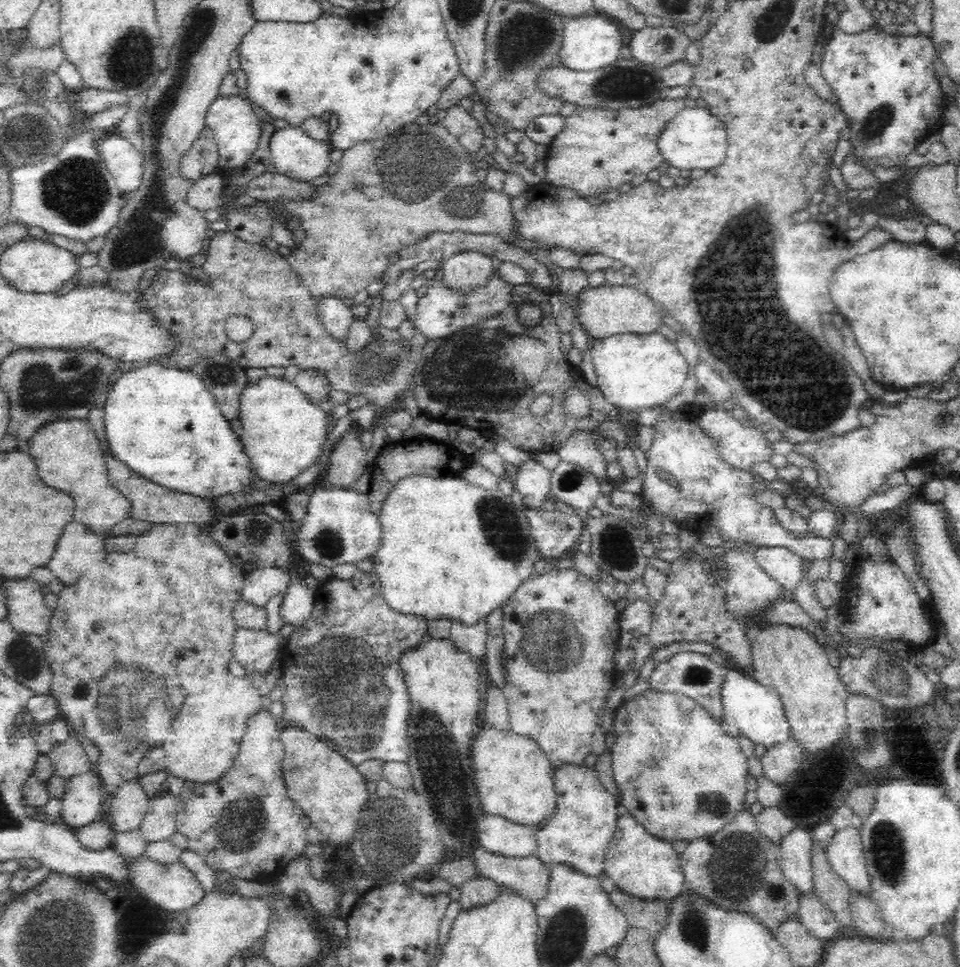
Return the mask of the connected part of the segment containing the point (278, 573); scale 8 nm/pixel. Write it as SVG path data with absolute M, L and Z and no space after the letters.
M260 566L245 573L243 601L264 607L274 594L286 591L289 584L287 567Z

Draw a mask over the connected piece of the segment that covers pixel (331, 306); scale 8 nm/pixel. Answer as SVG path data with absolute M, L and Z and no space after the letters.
M334 295L322 297L320 301L322 325L328 337L336 345L344 345L353 323L349 302Z

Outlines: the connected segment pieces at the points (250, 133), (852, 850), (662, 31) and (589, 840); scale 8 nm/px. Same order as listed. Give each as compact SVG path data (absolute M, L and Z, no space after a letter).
M216 96L216 99L208 105L204 123L205 129L211 132L216 142L219 151L219 166L223 172L241 167L256 151L261 134L260 124L248 100L245 100L243 96Z
M852 828L836 831L826 855L832 873L846 883L851 893L872 899L871 878L858 831Z
M664 23L658 27L637 29L636 34L631 36L629 46L634 58L650 66L663 68L684 61L690 43L686 33L680 32L671 23Z
M561 764L553 771L557 806L553 814L537 829L538 850L536 854L550 864L562 864L574 871L597 877L604 873L604 860L607 858L608 845L616 832L621 809L612 792L598 781L593 767L584 764Z

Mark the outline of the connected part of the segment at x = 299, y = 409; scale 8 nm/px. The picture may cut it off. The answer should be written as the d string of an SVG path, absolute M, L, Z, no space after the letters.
M265 376L250 386L240 395L239 420L242 424L239 440L246 455L251 474L273 485L298 478L306 468L310 468L320 456L327 438L327 414L319 406L312 404L306 394L284 378Z

